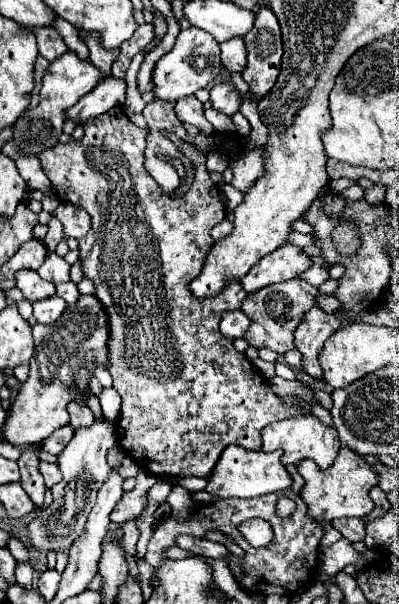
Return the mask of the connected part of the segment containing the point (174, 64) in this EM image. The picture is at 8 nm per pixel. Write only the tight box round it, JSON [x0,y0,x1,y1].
[153,27,221,103]

